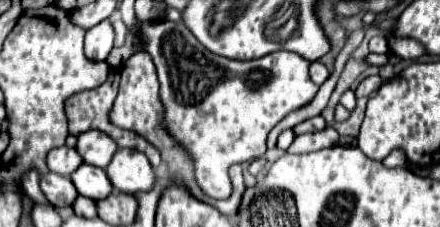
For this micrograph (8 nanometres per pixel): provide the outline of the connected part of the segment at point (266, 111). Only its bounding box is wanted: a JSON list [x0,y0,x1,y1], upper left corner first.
[142,22,318,198]

